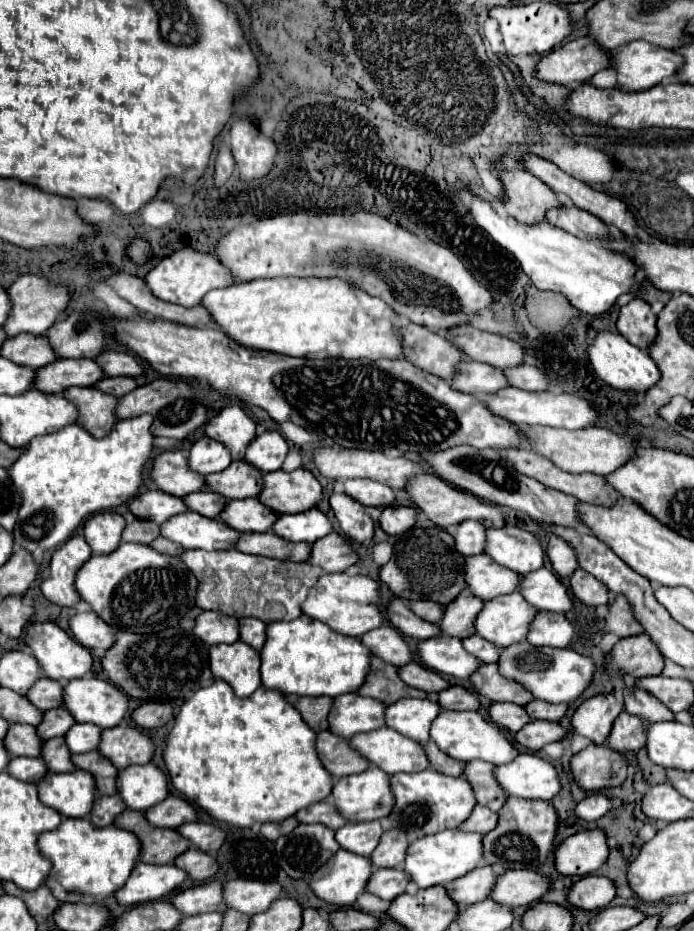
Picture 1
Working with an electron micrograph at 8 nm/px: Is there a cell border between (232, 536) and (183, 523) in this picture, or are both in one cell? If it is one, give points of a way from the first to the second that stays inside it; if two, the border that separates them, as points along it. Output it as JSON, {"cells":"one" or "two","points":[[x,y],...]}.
{"cells":"one","points":[[204,536],[185,537]]}

